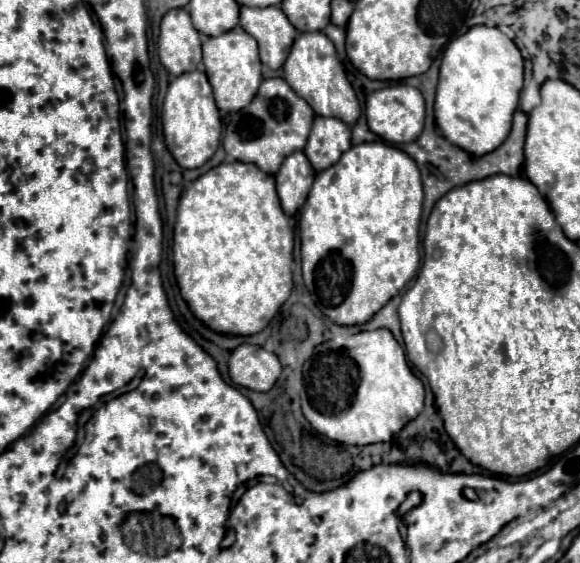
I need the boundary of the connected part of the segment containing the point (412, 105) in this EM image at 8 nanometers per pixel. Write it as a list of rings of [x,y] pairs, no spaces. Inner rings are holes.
[[[391,85],[385,89],[377,89],[369,95],[365,105],[365,115],[369,129],[377,133],[383,141],[399,145],[399,143],[411,143],[415,141],[423,131],[423,119],[425,119],[425,101],[417,87],[411,85]]]

